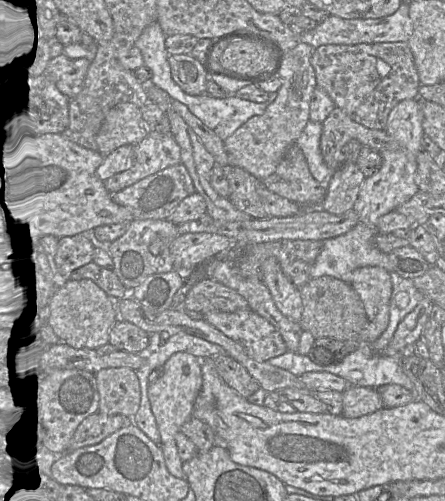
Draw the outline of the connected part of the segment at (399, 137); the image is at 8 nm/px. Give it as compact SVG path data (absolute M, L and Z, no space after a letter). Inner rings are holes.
M408 99L399 102L390 112L385 131L395 142L395 148L384 149L379 152L382 156L381 168L372 176L363 181L353 211L358 215L359 222L366 226L377 226L378 220L391 211L396 210L400 205L411 199L419 188L415 182L417 170L417 156L423 150L423 138L425 136L422 127L423 112L420 106L420 99Z

